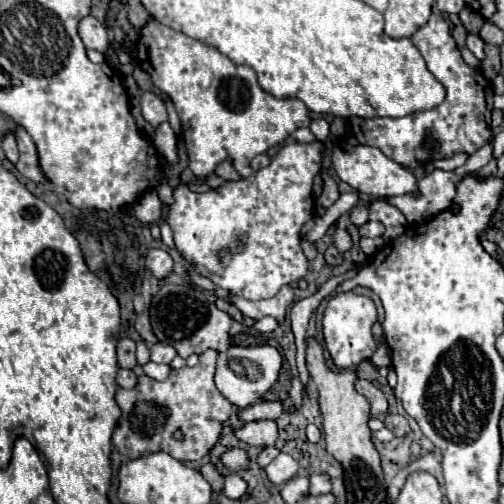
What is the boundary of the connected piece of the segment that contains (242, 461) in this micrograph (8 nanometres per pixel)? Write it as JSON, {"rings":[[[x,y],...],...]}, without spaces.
{"rings":[[[232,447],[228,451],[224,451],[220,455],[220,461],[226,469],[230,471],[244,471],[244,469],[250,469],[250,457],[248,457],[248,451],[240,449],[240,447]]]}

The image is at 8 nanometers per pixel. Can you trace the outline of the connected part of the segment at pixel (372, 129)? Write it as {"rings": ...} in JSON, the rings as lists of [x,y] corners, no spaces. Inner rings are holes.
{"rings":[[[434,13],[424,27],[420,27],[412,37],[414,47],[422,53],[428,71],[436,77],[438,83],[446,89],[446,99],[428,111],[418,111],[408,117],[392,119],[392,117],[352,117],[348,119],[352,135],[362,145],[378,147],[388,159],[404,165],[406,169],[422,167],[434,159],[448,159],[454,153],[474,153],[478,151],[490,137],[490,113],[492,103],[488,103],[490,89],[488,81],[480,71],[468,67],[456,47],[456,41],[450,33],[448,23],[442,15]]]}

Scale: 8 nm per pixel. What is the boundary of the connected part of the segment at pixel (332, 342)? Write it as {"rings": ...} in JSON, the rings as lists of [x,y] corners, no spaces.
{"rings":[[[338,293],[328,301],[322,325],[324,325],[324,341],[336,367],[342,369],[356,367],[360,361],[370,359],[374,355],[376,351],[376,343],[372,339],[374,323],[376,323],[376,305],[368,297],[354,293]]]}

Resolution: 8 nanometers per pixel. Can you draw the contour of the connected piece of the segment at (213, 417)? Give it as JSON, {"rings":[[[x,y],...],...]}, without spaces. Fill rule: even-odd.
{"rings":[[[208,349],[200,355],[196,367],[172,369],[166,381],[154,381],[148,375],[142,375],[134,389],[118,389],[116,403],[122,415],[112,433],[114,447],[130,459],[156,451],[166,451],[184,463],[206,457],[216,445],[224,421],[228,421],[232,411],[232,403],[216,389],[214,383],[216,359],[218,351]]]}

